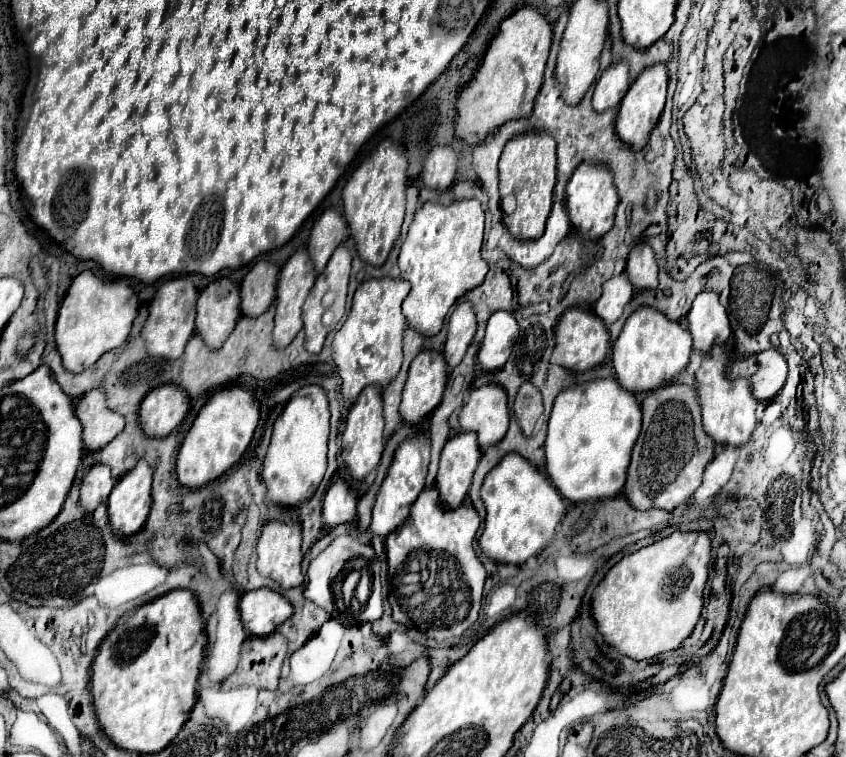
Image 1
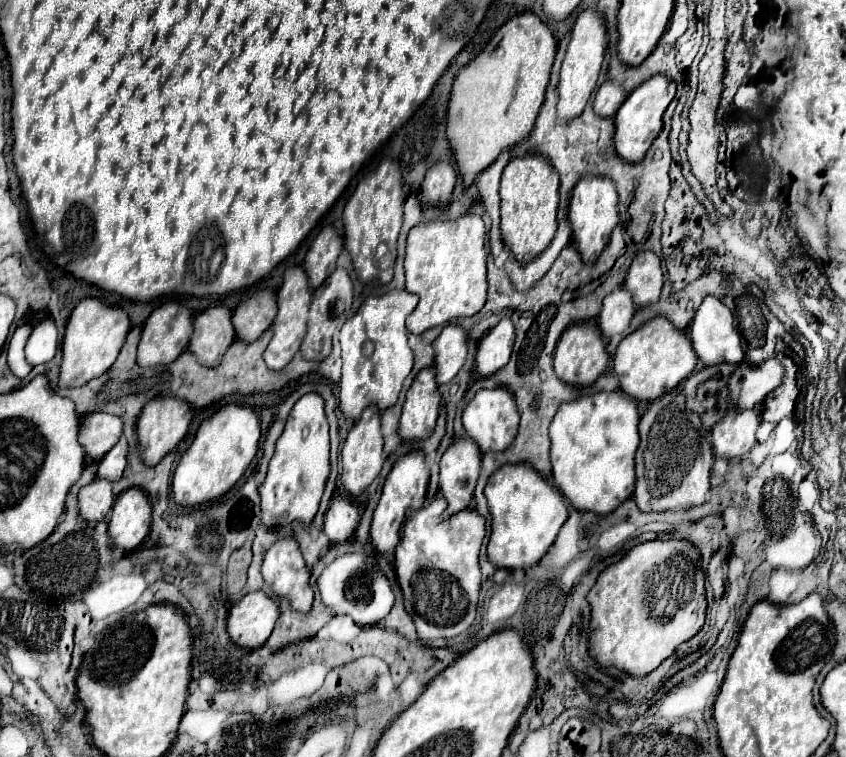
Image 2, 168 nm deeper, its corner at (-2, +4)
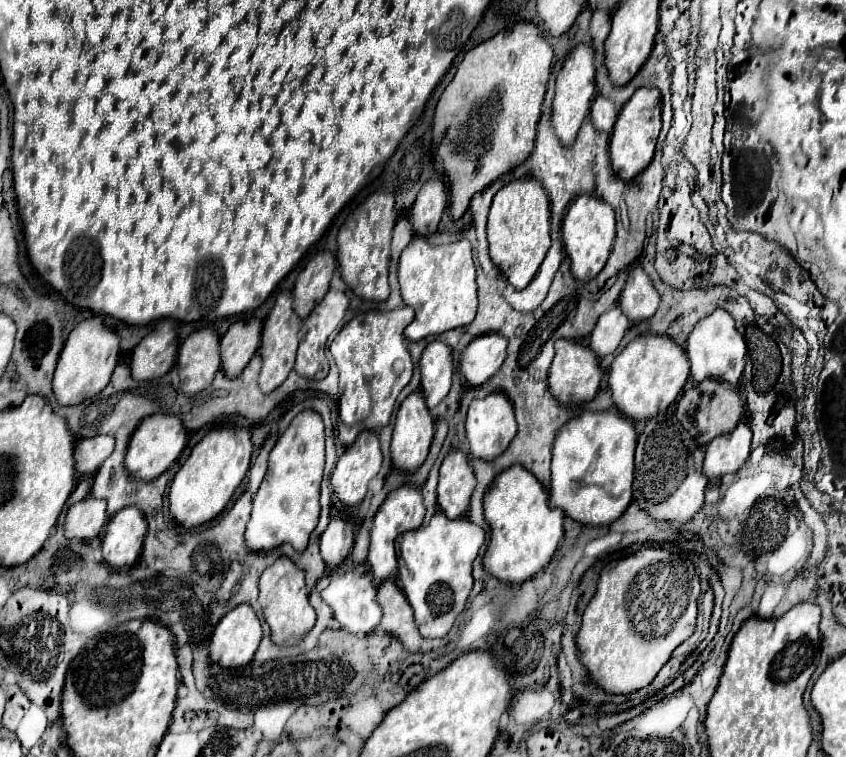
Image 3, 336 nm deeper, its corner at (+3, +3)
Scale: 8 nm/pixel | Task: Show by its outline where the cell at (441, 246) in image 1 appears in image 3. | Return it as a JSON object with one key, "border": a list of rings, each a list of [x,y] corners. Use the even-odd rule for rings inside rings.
{"border":[[[414,235],[412,243],[402,251],[398,281],[404,305],[410,305],[416,311],[416,319],[404,329],[408,341],[442,335],[444,331],[472,323],[476,317],[476,267],[472,261],[472,247],[466,239],[434,247],[424,237]]]}

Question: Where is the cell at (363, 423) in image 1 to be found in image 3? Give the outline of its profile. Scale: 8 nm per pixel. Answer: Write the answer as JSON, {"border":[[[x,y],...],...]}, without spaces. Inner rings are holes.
{"border":[[[362,431],[354,445],[346,449],[340,457],[330,485],[338,501],[346,507],[354,507],[362,503],[368,491],[370,479],[374,479],[382,465],[380,443],[374,431]]]}

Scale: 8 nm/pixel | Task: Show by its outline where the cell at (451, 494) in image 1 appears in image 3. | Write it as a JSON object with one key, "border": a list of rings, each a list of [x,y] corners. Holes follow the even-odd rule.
{"border":[[[450,451],[440,467],[438,505],[448,519],[458,519],[466,513],[474,491],[474,469],[462,451]]]}

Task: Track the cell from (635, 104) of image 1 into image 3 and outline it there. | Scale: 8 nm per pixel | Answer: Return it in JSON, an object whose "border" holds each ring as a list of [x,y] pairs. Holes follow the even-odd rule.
{"border":[[[648,87],[638,89],[630,97],[630,101],[624,105],[624,109],[620,111],[614,131],[612,131],[612,139],[610,139],[610,161],[612,161],[612,169],[616,171],[616,175],[622,181],[632,181],[652,161],[652,155],[656,149],[656,139],[662,129],[660,113],[662,113],[660,91],[648,89]]]}

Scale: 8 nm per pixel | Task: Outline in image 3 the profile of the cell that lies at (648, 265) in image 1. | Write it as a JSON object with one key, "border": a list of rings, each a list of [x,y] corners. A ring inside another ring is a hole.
{"border":[[[640,265],[630,271],[618,305],[626,313],[630,323],[646,321],[656,313],[660,305],[660,295]]]}

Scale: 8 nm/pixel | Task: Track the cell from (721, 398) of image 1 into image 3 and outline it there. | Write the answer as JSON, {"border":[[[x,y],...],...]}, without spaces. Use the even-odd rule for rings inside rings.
{"border":[[[740,423],[734,431],[716,437],[706,445],[704,475],[708,479],[720,479],[728,473],[736,473],[750,455],[752,429],[748,423]]]}

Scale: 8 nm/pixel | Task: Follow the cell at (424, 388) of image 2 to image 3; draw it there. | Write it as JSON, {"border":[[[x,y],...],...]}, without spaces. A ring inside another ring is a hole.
{"border":[[[420,391],[412,393],[398,409],[394,437],[392,437],[392,463],[404,473],[414,473],[428,457],[434,437],[434,419],[424,403]]]}

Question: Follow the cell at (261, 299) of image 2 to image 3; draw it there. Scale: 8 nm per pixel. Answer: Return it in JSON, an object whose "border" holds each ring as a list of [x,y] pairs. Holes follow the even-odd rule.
{"border":[[[260,319],[238,321],[230,325],[228,333],[220,341],[220,357],[222,357],[222,371],[234,379],[242,373],[248,361],[254,357],[260,345]]]}

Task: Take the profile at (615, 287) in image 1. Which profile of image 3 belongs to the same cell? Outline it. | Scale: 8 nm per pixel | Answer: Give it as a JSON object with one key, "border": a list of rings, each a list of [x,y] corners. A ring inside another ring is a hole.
{"border":[[[618,305],[610,307],[596,323],[592,335],[590,335],[590,349],[602,359],[608,353],[614,353],[624,337],[624,333],[628,331],[630,321],[626,319],[626,315],[622,313],[622,309]]]}

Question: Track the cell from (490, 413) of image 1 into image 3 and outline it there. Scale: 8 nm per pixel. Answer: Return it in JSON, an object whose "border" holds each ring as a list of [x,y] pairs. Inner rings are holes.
{"border":[[[490,393],[484,399],[474,399],[468,417],[466,417],[466,437],[470,443],[470,453],[484,461],[494,461],[500,457],[510,441],[516,435],[516,419],[514,419],[514,407],[510,399],[506,399],[504,393]]]}

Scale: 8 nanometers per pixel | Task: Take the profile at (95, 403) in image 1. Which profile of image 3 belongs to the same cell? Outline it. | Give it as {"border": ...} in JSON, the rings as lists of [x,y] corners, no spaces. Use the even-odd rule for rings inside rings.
{"border":[[[98,435],[92,439],[84,439],[76,445],[76,471],[80,475],[92,475],[104,463],[106,457],[114,451],[114,437],[112,435]]]}

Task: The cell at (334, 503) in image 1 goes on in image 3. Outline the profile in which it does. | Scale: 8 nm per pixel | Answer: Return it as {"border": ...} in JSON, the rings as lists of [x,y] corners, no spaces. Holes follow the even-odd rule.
{"border":[[[334,517],[330,519],[328,529],[320,537],[320,551],[322,559],[330,567],[338,567],[344,563],[344,559],[350,555],[354,545],[354,527],[352,523]]]}

